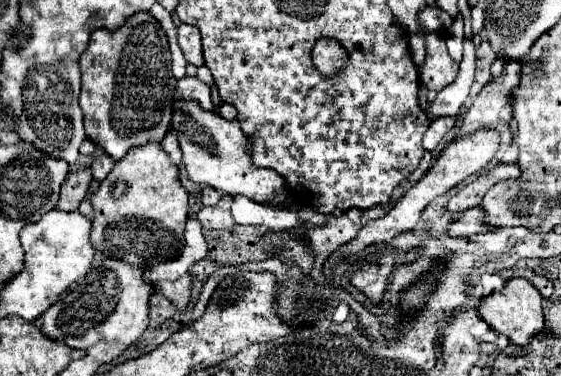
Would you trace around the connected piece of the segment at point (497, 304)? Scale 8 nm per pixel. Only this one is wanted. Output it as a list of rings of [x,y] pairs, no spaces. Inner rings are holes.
[[[508,279],[504,289],[494,291],[486,297],[478,307],[480,317],[498,333],[506,335],[516,345],[528,345],[538,333],[544,329],[544,313],[542,313],[542,295],[528,279]]]

